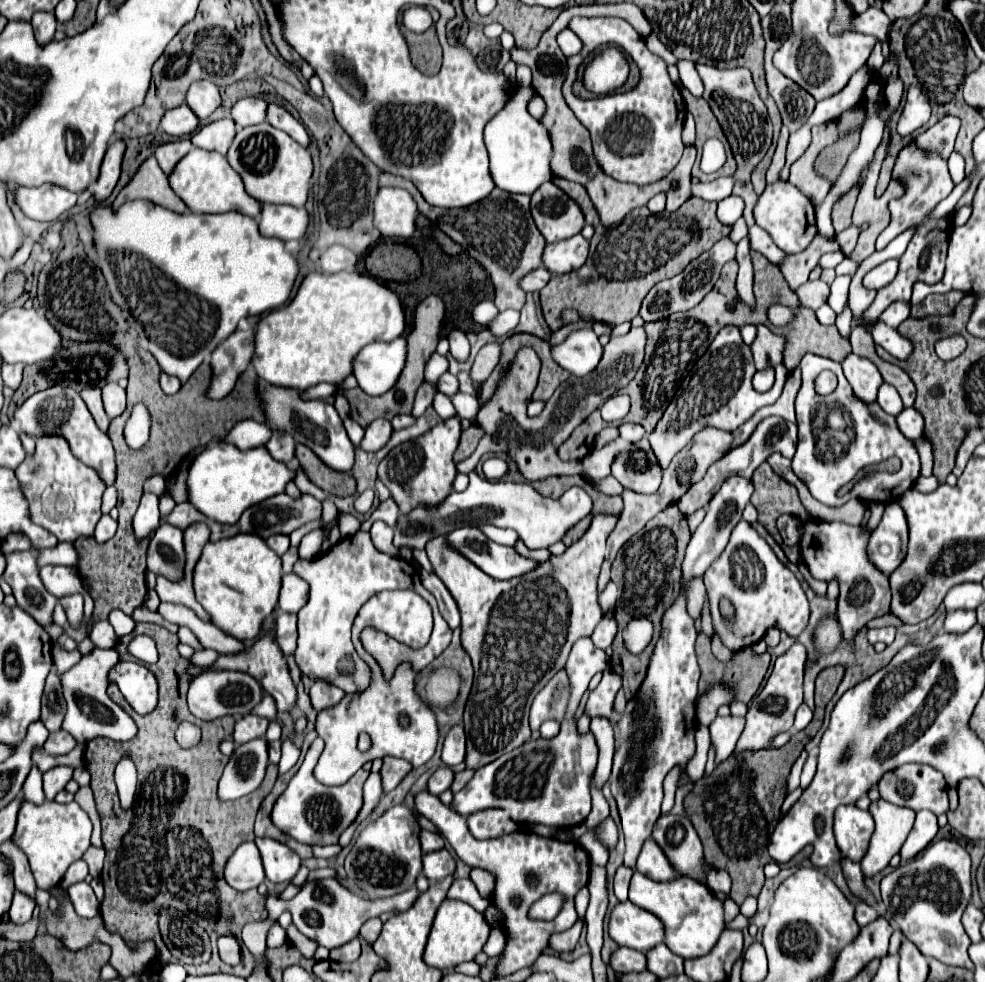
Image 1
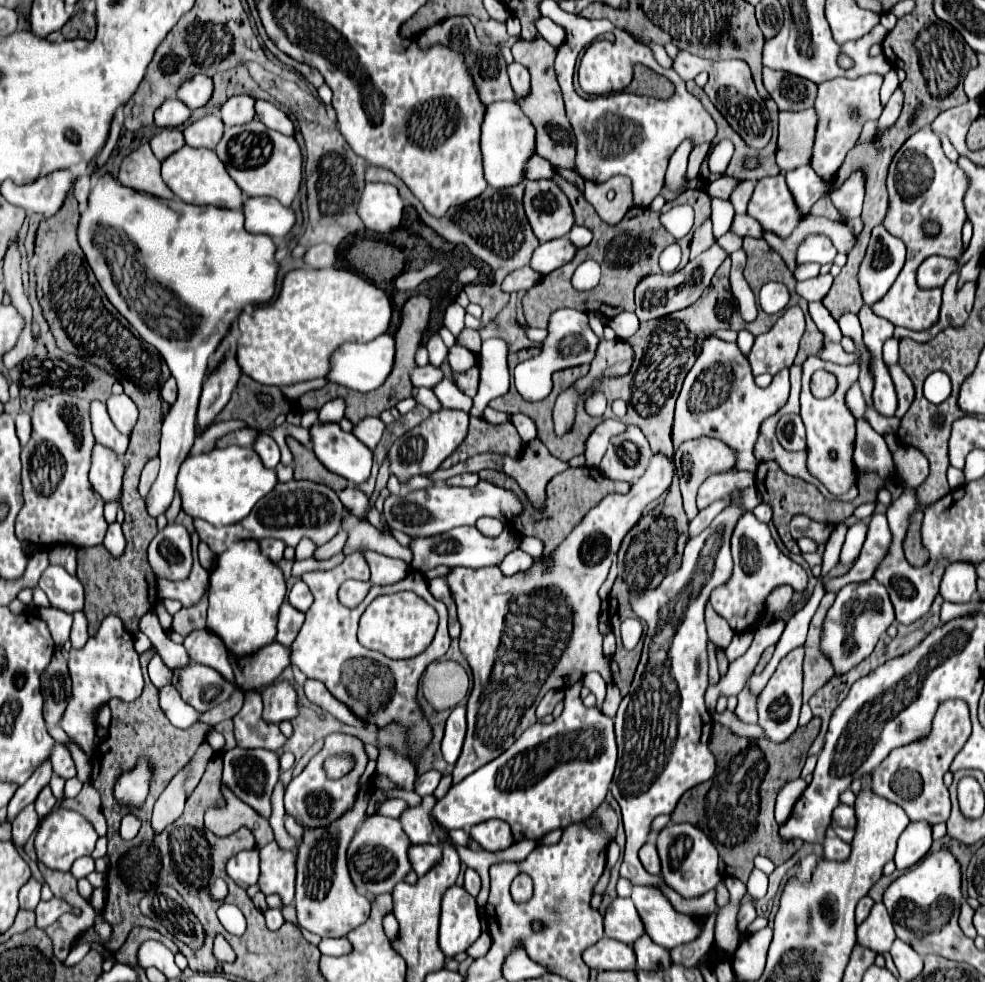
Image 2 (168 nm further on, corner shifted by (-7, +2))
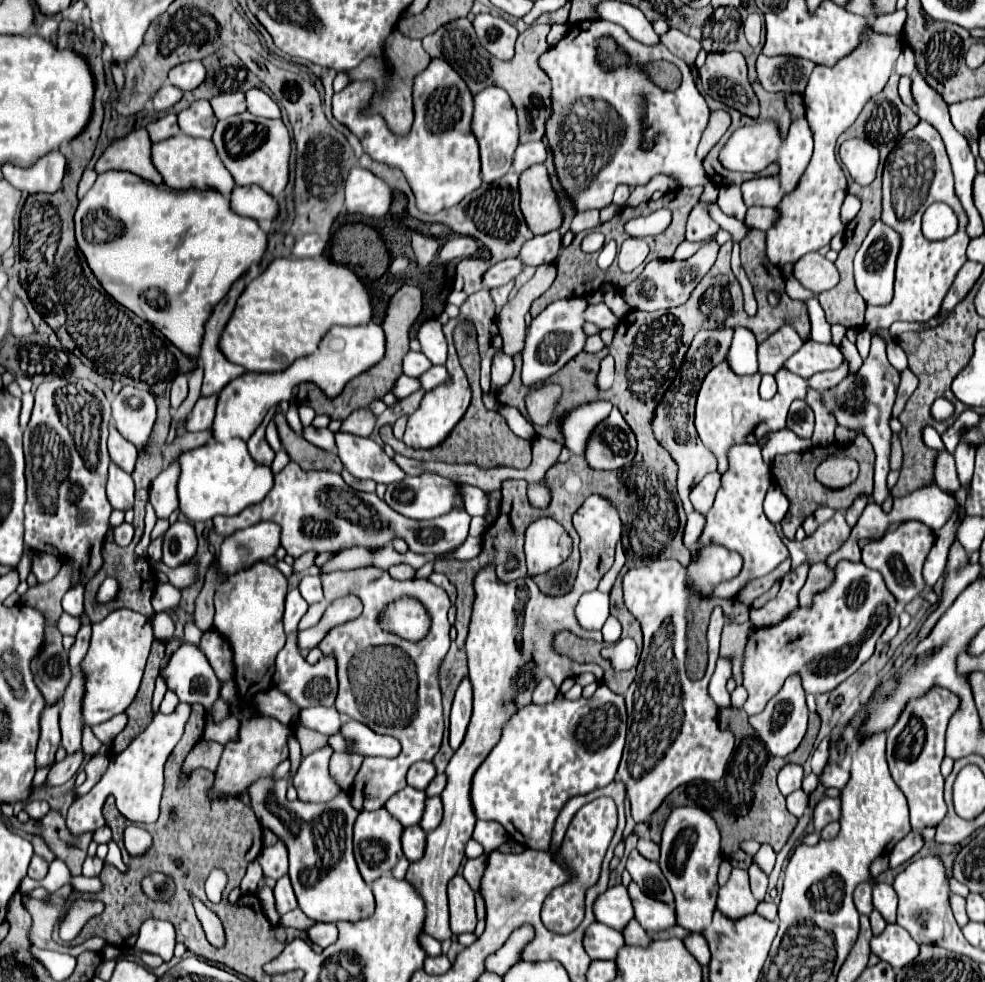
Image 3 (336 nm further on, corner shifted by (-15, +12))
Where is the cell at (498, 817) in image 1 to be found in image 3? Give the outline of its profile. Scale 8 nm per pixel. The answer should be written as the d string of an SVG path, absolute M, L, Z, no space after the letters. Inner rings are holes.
M477 820L473 838L483 844L485 854L493 852L495 848L499 848L501 844L505 844L505 842L509 840L507 830L501 828L501 824L499 824L499 822L493 822L493 820L491 820L491 822L487 822L487 820L485 820L485 822L483 822L483 820Z

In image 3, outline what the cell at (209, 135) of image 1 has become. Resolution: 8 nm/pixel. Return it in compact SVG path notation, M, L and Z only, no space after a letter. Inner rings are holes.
M209 100L193 102L193 106L179 112L177 118L181 132L193 138L211 138L217 124L217 116L215 112L211 112Z

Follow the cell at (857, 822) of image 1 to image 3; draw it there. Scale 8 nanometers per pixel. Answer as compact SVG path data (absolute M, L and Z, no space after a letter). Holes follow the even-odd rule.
M823 798L813 812L815 832L821 832L829 822L839 820L841 816L841 800L839 798Z

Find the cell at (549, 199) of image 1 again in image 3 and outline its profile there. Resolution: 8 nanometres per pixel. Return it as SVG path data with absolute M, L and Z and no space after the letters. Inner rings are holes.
M543 164L527 168L519 178L521 210L533 234L559 230L563 224L563 208L559 194L551 184L551 176Z

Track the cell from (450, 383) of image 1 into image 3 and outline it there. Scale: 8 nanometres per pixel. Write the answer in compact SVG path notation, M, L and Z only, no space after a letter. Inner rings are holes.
M409 352L405 358L403 358L403 372L407 376L415 376L419 378L425 368L431 366L431 360L427 360L427 356L423 356L423 352Z

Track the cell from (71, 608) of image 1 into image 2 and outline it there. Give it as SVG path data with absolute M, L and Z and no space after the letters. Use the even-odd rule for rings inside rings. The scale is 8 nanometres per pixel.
M83 612L73 614L73 628L71 628L71 644L73 648L83 648L87 642L87 618L83 616Z

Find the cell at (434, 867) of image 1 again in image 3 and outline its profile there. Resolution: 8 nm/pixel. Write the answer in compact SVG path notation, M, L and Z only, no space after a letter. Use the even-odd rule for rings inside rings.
M411 826L411 828L403 830L401 844L403 844L405 856L411 862L415 862L415 860L419 860L419 856L423 856L423 844L425 842L427 842L427 834L423 830L419 830L419 826Z

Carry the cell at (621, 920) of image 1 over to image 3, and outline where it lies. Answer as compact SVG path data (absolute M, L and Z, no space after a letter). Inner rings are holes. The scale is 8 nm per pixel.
M623 884L607 888L597 900L595 900L595 918L601 924L607 924L615 930L623 930L629 920L633 920L633 904L627 896L627 888Z

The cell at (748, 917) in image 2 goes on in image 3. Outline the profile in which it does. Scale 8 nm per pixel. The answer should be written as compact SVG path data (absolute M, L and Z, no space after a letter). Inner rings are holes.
M749 866L749 878L751 878L751 892L757 898L757 902L763 902L765 894L767 894L767 876L755 866Z

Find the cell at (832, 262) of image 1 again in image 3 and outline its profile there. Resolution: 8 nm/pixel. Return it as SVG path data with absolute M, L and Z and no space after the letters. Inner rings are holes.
M871 32L869 44L857 48L847 58L839 60L833 68L815 66L815 72L809 78L805 98L805 116L815 140L815 152L807 172L803 174L799 186L787 194L779 206L781 218L775 222L771 230L767 230L767 256L773 264L783 266L787 262L797 262L801 256L809 252L819 252L829 246L831 238L845 230L841 222L841 202L847 194L847 180L837 162L835 146L837 138L853 126L863 106L871 96L879 94L889 76L893 74L895 60L901 54L901 38L899 36L881 36Z

